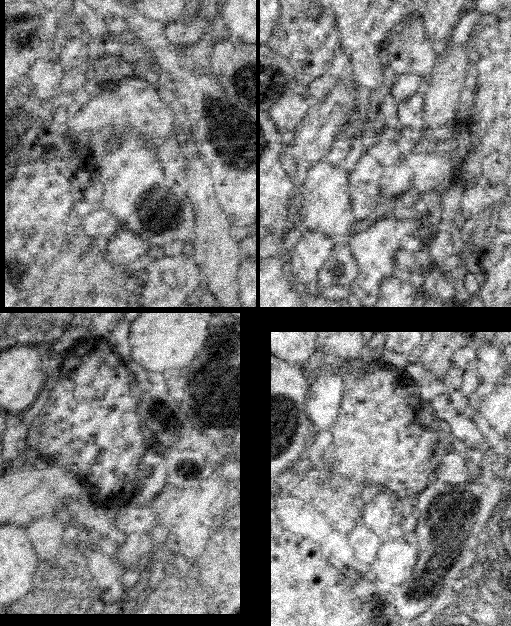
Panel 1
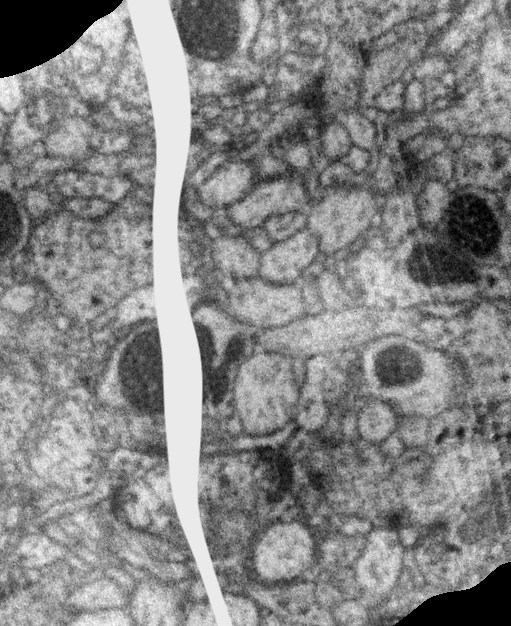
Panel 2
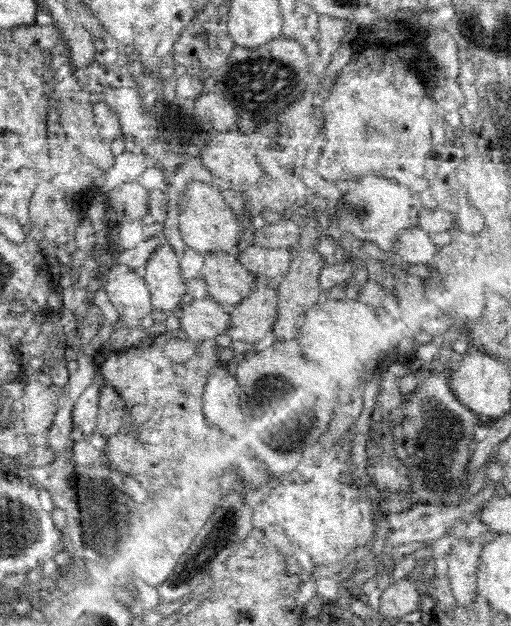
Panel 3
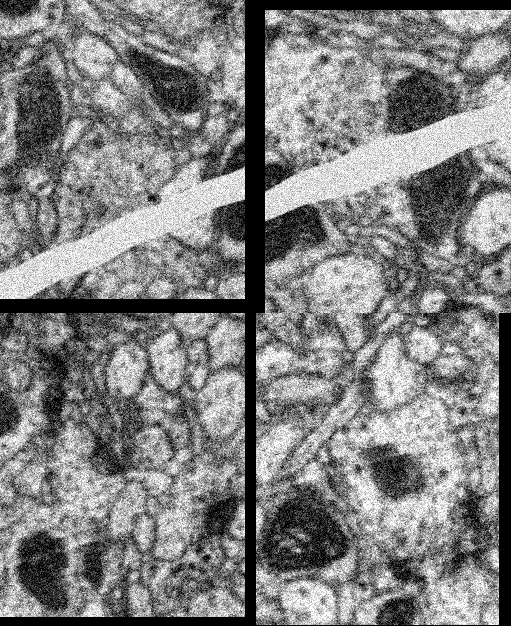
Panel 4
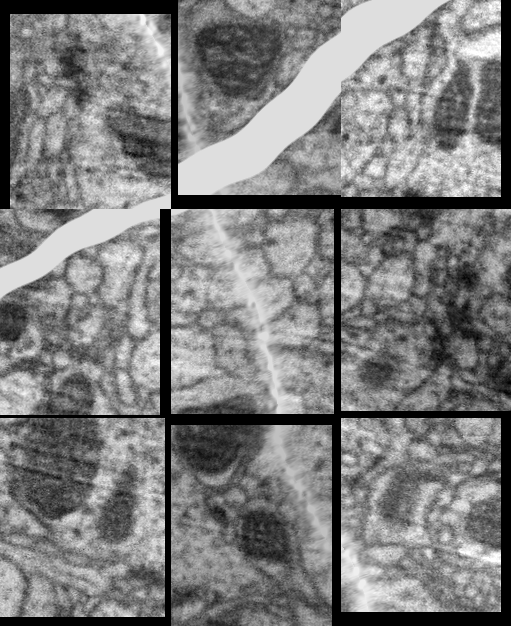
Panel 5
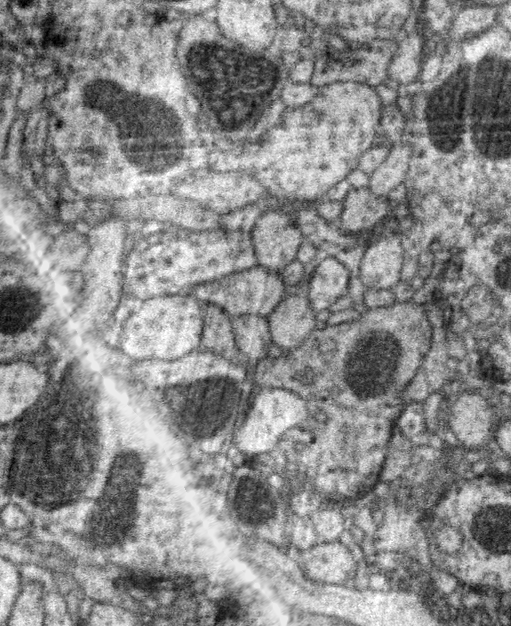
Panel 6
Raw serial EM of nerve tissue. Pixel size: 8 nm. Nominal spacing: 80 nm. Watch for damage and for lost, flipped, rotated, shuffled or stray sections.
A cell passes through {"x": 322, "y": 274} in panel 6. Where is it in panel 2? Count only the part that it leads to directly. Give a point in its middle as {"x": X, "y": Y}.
{"x": 285, "y": 192}

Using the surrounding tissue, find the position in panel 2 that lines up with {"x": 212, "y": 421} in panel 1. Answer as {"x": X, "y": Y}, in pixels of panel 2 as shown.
{"x": 136, "y": 390}

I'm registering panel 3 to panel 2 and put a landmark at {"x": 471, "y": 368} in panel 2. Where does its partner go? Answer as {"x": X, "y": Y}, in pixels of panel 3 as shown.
{"x": 384, "y": 148}

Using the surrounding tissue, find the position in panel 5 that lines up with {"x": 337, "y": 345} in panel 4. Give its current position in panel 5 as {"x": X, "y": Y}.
{"x": 181, "y": 291}

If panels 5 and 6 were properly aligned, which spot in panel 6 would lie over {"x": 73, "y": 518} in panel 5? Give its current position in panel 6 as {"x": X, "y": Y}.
{"x": 71, "y": 513}

